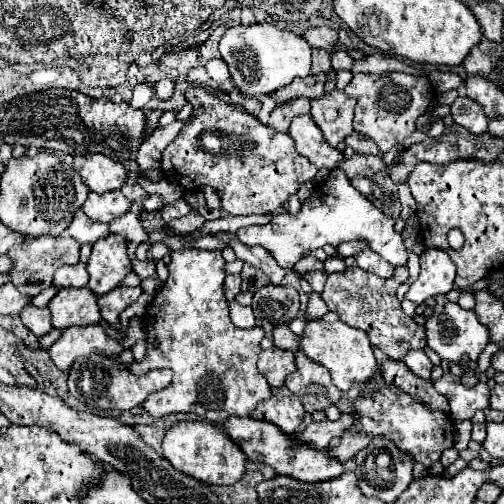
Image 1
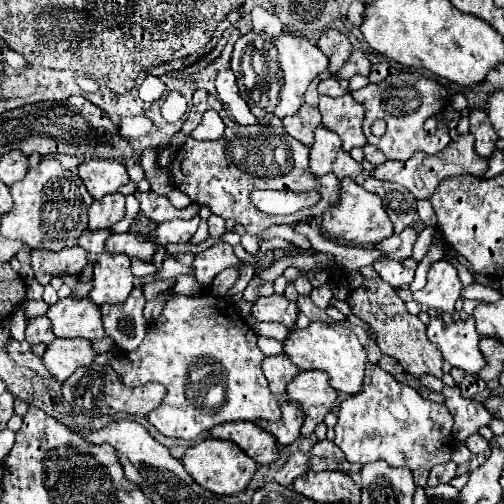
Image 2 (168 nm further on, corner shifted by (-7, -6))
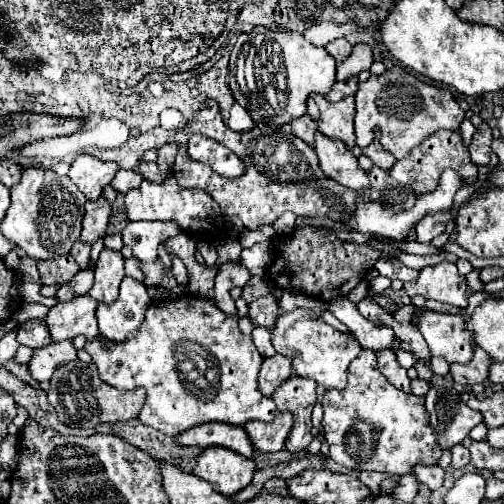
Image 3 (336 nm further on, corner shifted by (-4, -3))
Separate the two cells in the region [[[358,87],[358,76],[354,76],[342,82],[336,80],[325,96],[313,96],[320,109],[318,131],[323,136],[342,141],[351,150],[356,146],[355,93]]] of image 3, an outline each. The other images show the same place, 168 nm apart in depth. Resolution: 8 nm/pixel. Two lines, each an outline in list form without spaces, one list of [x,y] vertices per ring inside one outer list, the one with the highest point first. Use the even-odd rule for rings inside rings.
[[[354,76],[351,79],[344,81],[336,80],[336,83],[332,86],[329,93],[325,95],[325,99],[332,102],[338,102],[349,95],[355,96],[359,87],[358,76]]]
[[[315,94],[313,100],[320,109],[318,131],[323,136],[342,141],[352,150],[356,146],[355,96],[349,95],[338,102],[332,102],[325,96]]]

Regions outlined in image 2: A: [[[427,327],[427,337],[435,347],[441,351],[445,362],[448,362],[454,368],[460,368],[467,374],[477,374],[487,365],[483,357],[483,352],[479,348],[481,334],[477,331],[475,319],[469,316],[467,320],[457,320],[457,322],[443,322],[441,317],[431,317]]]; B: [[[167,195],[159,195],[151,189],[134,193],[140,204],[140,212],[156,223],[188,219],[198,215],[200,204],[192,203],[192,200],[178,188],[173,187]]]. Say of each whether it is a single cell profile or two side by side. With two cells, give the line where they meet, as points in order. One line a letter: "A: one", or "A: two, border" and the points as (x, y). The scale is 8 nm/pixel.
A: one
B: two, border (167, 196), (177, 208), (185, 207), (191, 203)

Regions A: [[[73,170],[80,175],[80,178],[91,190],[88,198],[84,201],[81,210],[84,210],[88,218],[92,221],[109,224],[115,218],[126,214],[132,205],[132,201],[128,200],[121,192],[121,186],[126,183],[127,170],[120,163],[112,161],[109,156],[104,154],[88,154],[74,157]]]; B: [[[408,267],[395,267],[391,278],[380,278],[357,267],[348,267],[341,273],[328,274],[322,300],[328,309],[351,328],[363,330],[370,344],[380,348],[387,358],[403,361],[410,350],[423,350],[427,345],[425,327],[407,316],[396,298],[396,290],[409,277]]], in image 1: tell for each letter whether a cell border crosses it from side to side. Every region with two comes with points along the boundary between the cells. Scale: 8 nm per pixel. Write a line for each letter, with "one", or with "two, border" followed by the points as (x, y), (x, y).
A: two, border (120, 189), (112, 189), (105, 193), (91, 191)
B: one

